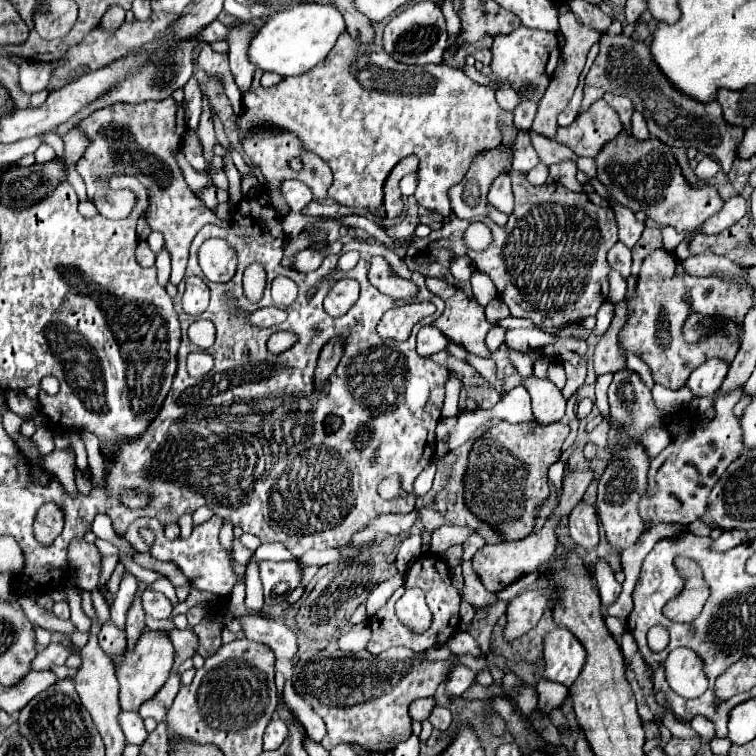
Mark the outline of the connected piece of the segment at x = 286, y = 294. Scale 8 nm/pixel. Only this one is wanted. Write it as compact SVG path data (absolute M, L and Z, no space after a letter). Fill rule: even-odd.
M277 276L271 283L271 296L274 306L286 308L297 298L298 287L287 277Z

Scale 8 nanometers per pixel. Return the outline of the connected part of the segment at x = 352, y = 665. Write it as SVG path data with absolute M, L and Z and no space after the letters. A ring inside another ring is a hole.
M397 646L389 648L379 656L371 656L367 650L363 652L319 652L309 662L299 662L297 670L293 674L293 686L301 698L305 698L313 710L325 720L327 734L321 740L323 748L331 750L341 742L353 742L369 752L391 752L399 742L407 740L411 736L411 716L409 716L409 704L418 698L433 696L437 686L445 682L449 676L447 660L427 662L425 656L415 656L409 648Z

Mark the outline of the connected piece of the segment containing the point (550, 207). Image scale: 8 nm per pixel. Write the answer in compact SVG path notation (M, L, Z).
M511 172L509 176L513 182L515 210L505 226L497 226L489 218L483 220L493 234L491 244L483 252L471 254L463 242L463 234L471 222L451 216L445 220L441 230L431 232L423 240L417 238L407 250L407 258L431 252L435 248L447 248L455 256L469 254L475 268L491 276L499 298L509 306L511 316L529 318L537 330L553 336L553 356L547 358L563 364L567 384L561 394L565 400L569 400L587 376L587 342L561 338L557 330L595 316L599 306L607 300L607 274L611 270L607 252L619 240L614 212L597 192L575 194L560 183L533 186L527 182L523 172Z

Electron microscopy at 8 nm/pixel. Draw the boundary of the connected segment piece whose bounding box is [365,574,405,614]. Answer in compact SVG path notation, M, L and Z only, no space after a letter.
M397 574L395 578L379 584L379 586L369 594L369 598L367 598L367 604L365 604L365 606L367 606L367 614L377 612L379 606L383 606L383 604L389 600L389 596L391 596L397 588L401 588L401 586L405 586L405 580L403 580L401 574Z

